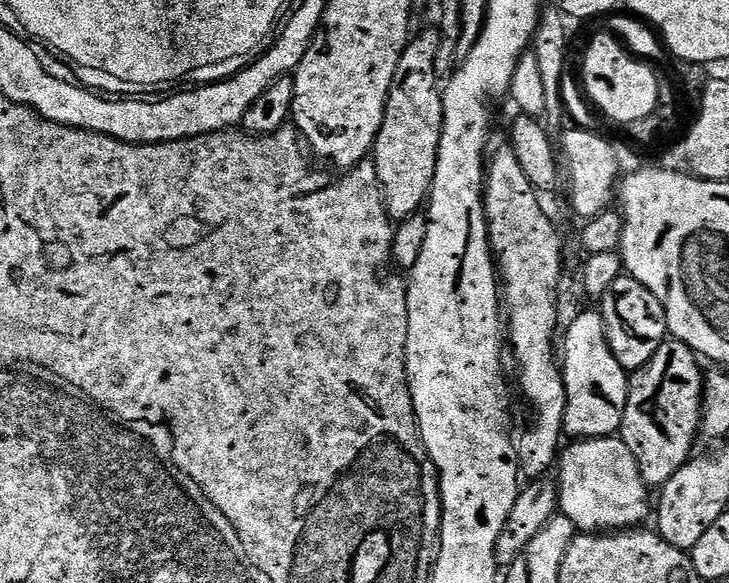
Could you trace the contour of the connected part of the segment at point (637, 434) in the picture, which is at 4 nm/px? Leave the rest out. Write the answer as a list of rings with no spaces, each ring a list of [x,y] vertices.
[[[665,339],[662,346],[641,368],[631,373],[628,381],[628,397],[624,407],[624,417],[620,423],[619,439],[634,454],[640,476],[649,489],[659,490],[664,487],[670,477],[678,469],[688,463],[693,455],[692,443],[698,440],[700,430],[700,414],[704,402],[705,377],[700,376],[700,364],[695,352],[690,346],[686,346],[681,340]]]

